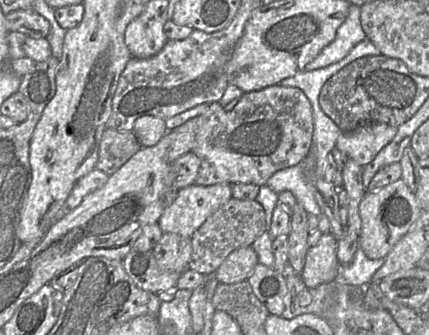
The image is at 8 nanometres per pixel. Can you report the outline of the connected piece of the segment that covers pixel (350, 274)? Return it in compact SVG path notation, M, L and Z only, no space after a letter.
M359 247L350 264L340 265L338 279L347 285L361 286L368 284L384 262L385 258L369 259Z

